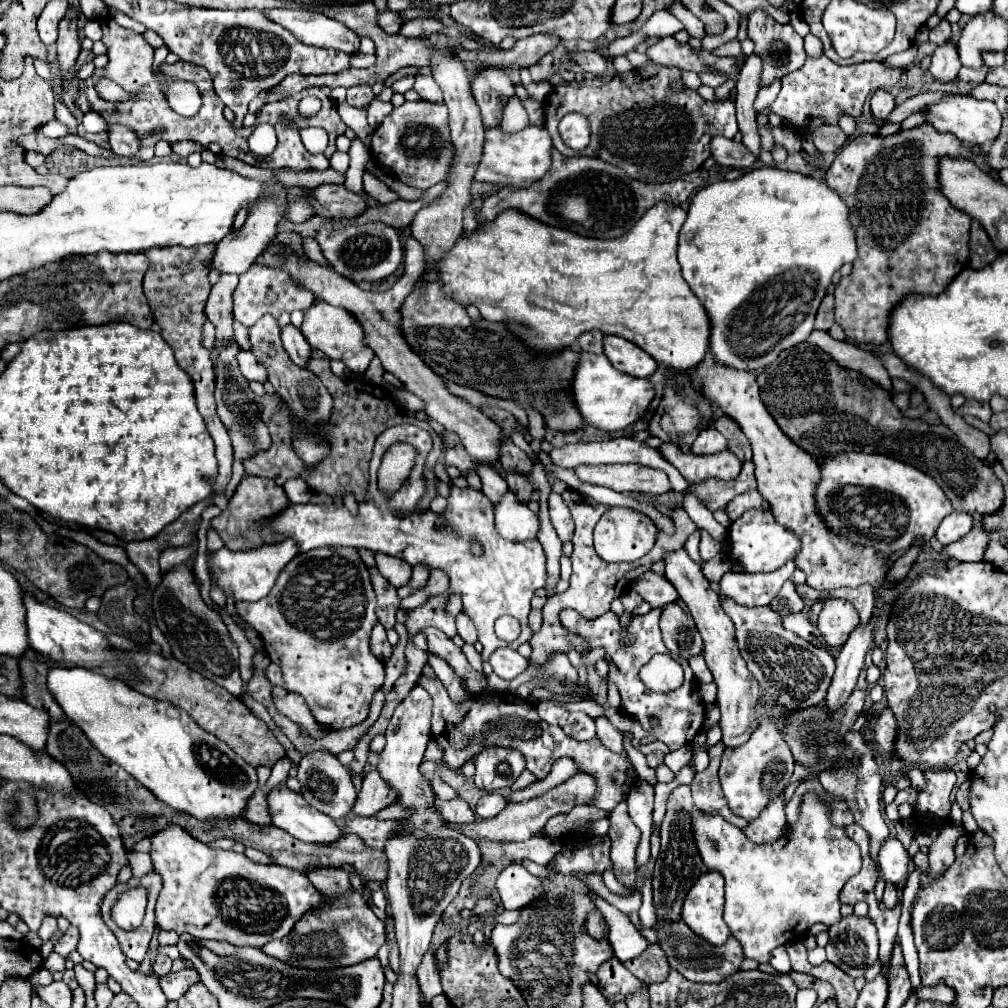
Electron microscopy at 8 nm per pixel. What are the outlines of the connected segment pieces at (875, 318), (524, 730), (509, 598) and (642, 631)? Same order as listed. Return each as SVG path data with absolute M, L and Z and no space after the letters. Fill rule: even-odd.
M930 124L920 128L896 132L892 136L858 136L850 140L834 158L826 172L826 184L834 188L850 206L852 226L858 236L858 260L852 274L842 278L836 286L836 322L854 344L880 346L888 342L890 314L910 294L938 296L968 264L968 214L950 206L938 192L938 162L942 156L970 158L972 150L966 148L956 136L936 132Z
M422 676L420 684L426 686L430 696L434 698L432 738L440 746L444 746L444 766L450 766L454 770L462 768L468 758L474 758L488 744L496 744L502 748L520 750L526 758L526 768L542 780L544 776L548 776L552 764L558 758L568 756L572 744L576 744L568 736L564 736L560 728L554 728L540 720L536 704L532 704L530 700L520 700L516 694L494 694L492 702L480 702L478 696L474 696L464 704L454 704L438 678Z
M402 424L388 428L384 434L378 436L374 446L374 456L370 462L370 482L368 482L368 504L358 504L358 514L350 514L348 508L336 506L336 504L290 504L282 514L278 514L272 520L272 530L286 534L288 538L296 540L300 546L300 552L308 552L320 546L352 546L352 548L368 548L372 552L382 552L388 556L396 556L410 566L424 564L428 570L442 570L450 578L450 588L442 594L446 602L452 594L458 594L462 598L462 612L474 622L478 630L478 640L484 646L482 658L488 660L488 656L500 648L518 648L520 644L528 642L532 638L532 630L528 624L530 614L530 600L538 588L546 588L546 554L542 552L542 544L538 540L526 540L526 542L510 542L504 540L496 528L494 528L494 506L484 496L484 492L474 488L458 488L450 486L448 506L442 514L436 514L432 510L426 510L422 514L414 512L404 518L396 518L392 514L392 508L408 510L412 512L416 504L420 502L426 482L422 478L424 460L432 448L432 438L428 432ZM404 442L416 448L416 460L412 466L410 476L402 484L402 488L386 496L376 486L376 474L382 462L382 456L386 450L396 444ZM476 540L482 546L482 554L474 556L470 552L470 542ZM510 614L522 622L522 634L514 642L504 642L496 638L494 634L494 622Z
M660 608L652 610L644 616L632 616L632 622L628 628L620 626L620 616L616 616L614 612L606 612L604 616L596 618L596 620L584 620L582 616L578 616L572 610L566 610L560 614L562 622L566 628L580 632L588 644L592 644L590 648L606 648L606 662L610 666L610 680L618 686L620 696L622 696L622 710L638 720L642 724L642 728L648 732L646 738L642 738L640 744L650 744L650 742L664 742L668 746L670 752L688 746L694 736L702 730L704 724L704 704L702 698L698 694L698 682L694 678L692 668L688 666L686 660L682 660L682 668L684 668L684 682L680 688L676 688L676 692L668 692L668 694L656 694L652 690L648 690L642 682L640 682L640 668L650 660L650 656L654 656L656 652L668 652L668 648L662 642L660 636ZM656 718L658 726L652 728L650 720Z

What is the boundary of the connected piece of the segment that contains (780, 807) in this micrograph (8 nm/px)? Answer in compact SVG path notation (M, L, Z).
M784 790L778 792L764 812L760 812L758 820L748 822L748 828L744 828L744 834L748 834L748 840L752 842L772 842L786 830L786 816L784 816Z

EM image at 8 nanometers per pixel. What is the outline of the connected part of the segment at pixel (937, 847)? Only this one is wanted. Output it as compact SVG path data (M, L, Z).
M948 824L938 832L938 838L930 844L930 872L942 874L952 862L954 862L954 848L956 840L960 836L966 836L966 828L960 824Z

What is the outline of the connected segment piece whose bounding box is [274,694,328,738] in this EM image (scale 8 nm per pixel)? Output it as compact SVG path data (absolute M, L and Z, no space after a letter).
M286 694L286 698L276 698L274 700L276 710L280 710L280 714L284 714L286 718L296 718L298 724L308 730L309 736L312 738L322 738L328 730L318 728L310 710L304 702L302 696L298 694Z

